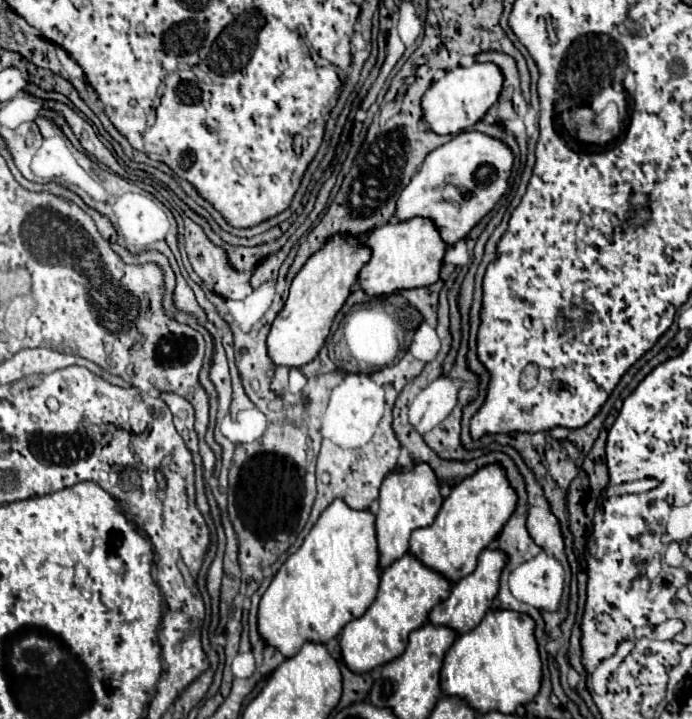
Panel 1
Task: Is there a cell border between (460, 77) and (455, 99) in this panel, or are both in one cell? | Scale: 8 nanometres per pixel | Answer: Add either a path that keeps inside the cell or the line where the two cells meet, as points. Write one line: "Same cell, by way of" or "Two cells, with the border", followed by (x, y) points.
Same cell, by way of (455, 88)

